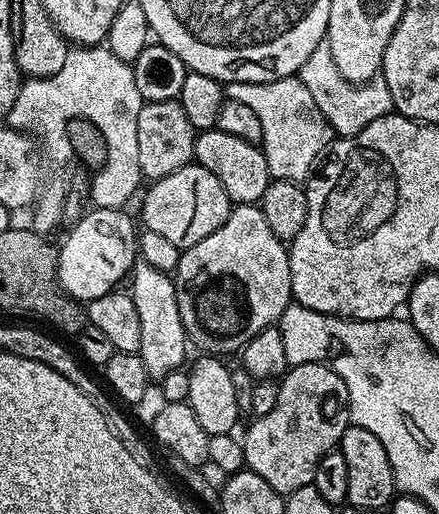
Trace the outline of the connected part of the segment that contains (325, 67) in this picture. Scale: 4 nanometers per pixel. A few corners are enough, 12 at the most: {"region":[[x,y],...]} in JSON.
{"region":[[325,43],[297,76],[339,137],[395,108],[381,75],[354,85]]}

